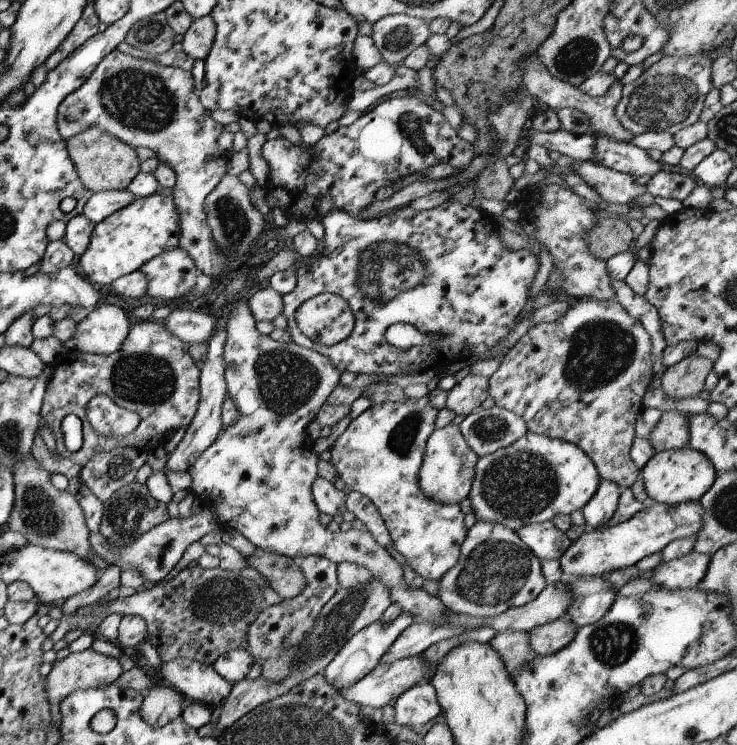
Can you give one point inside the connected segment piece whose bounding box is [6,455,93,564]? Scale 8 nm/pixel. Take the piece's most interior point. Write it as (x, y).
(47, 517)

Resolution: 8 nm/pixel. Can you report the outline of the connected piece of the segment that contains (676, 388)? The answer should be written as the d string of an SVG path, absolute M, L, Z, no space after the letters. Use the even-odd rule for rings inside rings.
M695 353L666 368L660 378L661 390L669 398L697 397L704 390L705 376L711 372L713 363Z

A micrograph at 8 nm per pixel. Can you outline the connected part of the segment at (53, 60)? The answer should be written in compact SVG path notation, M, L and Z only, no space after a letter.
M93 3L86 4L83 12L79 17L79 20L75 23L75 26L71 29L71 32L63 39L63 42L55 48L55 52L51 53L51 56L43 63L45 70L53 70L61 62L65 60L69 54L85 42L88 38L91 38L99 30L99 19L95 14Z

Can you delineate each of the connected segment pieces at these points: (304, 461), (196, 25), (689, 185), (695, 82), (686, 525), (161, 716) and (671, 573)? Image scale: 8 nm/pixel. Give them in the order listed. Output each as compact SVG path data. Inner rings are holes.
M237 300L234 304L234 306L228 306L227 311L229 314L225 313L221 321L226 336L223 344L223 378L226 384L227 395L235 403L235 408L239 412L239 420L237 420L233 426L225 427L225 430L217 435L215 442L212 442L211 446L203 450L195 459L195 462L186 470L191 476L189 491L200 500L203 508L207 508L215 514L216 524L219 528L225 531L235 530L235 532L239 532L239 534L242 534L253 546L284 557L289 557L297 562L303 558L303 556L313 555L327 558L327 560L330 560L333 564L340 562L357 564L357 566L366 568L375 580L379 580L379 582L389 590L389 600L391 600L391 604L399 606L402 613L407 612L407 614L411 614L411 616L413 616L413 623L427 622L427 624L439 624L439 622L443 622L447 610L445 606L441 604L441 601L436 596L427 594L421 587L409 588L409 586L405 584L405 580L403 580L402 567L384 548L381 548L379 544L375 544L373 536L367 532L367 529L363 528L357 530L356 528L350 528L344 532L339 531L332 533L327 530L326 526L319 524L319 520L317 519L319 512L313 502L310 490L311 484L313 484L313 481L317 478L316 465L318 457L312 452L312 443L305 437L305 428L307 428L307 424L309 424L311 420L315 419L319 408L324 404L327 396L329 396L334 387L338 385L340 376L339 370L335 370L327 358L314 350L301 347L293 341L288 343L275 342L272 338L269 338L269 335L261 334L255 329L255 320L251 316L247 304L240 300Z
M211 16L192 19L180 42L182 51L193 60L204 60L213 44L215 24Z
M662 168L649 178L649 182L644 187L645 193L652 197L675 198L675 200L682 201L698 185L696 179L687 172L682 172L679 169Z
M675 56L661 57L651 64L645 71L631 83L625 84L621 89L621 98L615 106L615 118L621 126L633 135L644 132L663 131L673 136L678 130L691 126L699 117L699 112L704 105L705 94L711 89L711 56L687 56L687 58L675 58Z
M684 502L667 506L661 503L648 503L643 510L615 526L597 529L587 528L577 539L571 540L567 550L558 558L561 572L566 579L594 577L613 570L634 565L645 556L660 552L669 542L677 538L687 538L701 528L701 504Z
M151 686L143 693L139 707L139 718L151 726L161 728L180 716L187 705L184 696L167 686Z
M691 551L681 558L660 562L649 580L668 590L694 588L703 580L710 560L709 554Z

